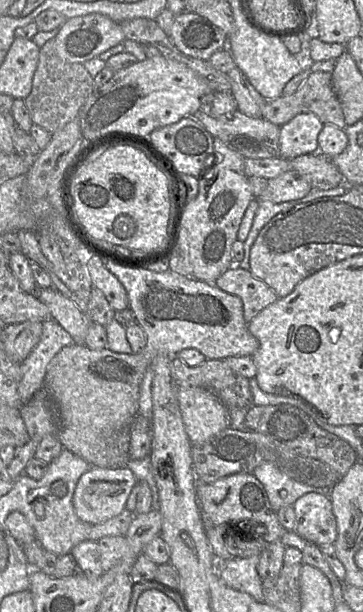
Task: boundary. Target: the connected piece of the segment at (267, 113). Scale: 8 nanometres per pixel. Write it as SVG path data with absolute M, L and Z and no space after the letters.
M307 66L285 85L281 96L266 100L262 118L282 126L296 115L309 112L315 114L324 124L333 124L341 129L347 126L340 101L333 88L332 74L324 71L311 72Z

